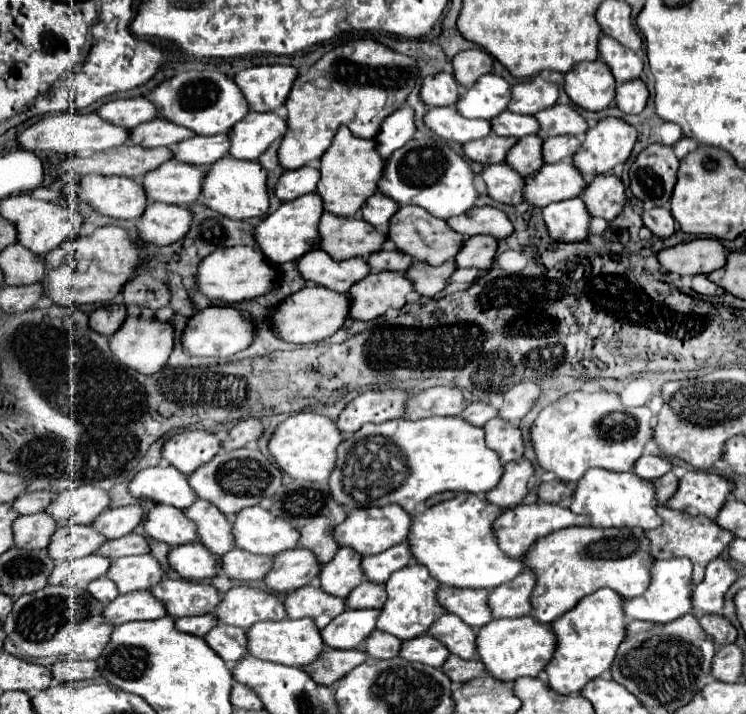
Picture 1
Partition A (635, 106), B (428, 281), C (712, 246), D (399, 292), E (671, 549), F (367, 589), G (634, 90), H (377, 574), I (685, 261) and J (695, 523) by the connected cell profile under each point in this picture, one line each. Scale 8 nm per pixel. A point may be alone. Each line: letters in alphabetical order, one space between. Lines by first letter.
A G
B
C I
D
E J
F
H

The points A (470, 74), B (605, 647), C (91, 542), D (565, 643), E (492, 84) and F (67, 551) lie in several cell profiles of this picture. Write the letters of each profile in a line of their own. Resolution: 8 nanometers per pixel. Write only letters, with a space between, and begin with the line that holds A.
A
B D
C F
E

